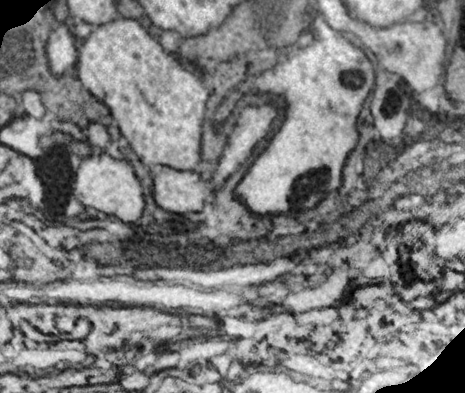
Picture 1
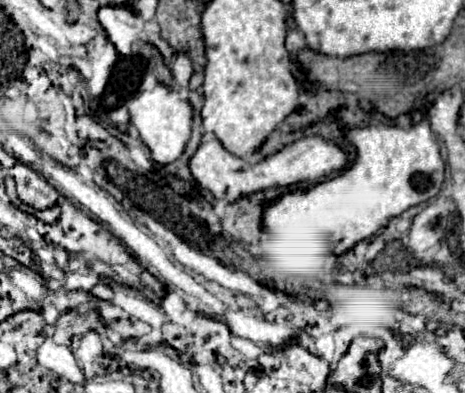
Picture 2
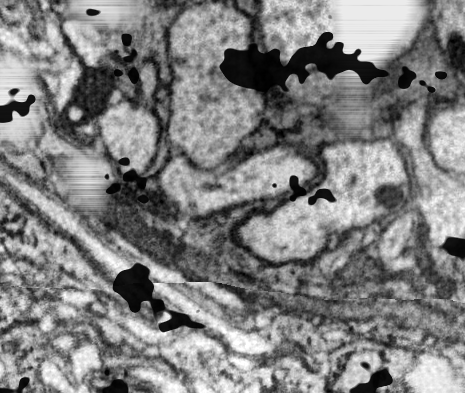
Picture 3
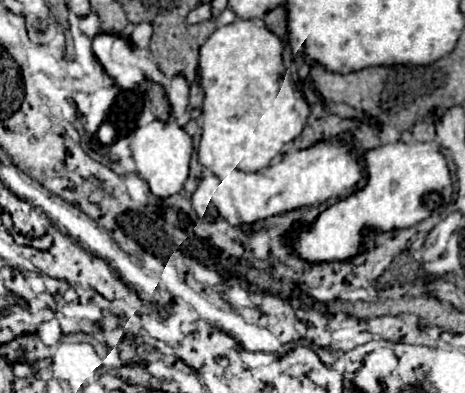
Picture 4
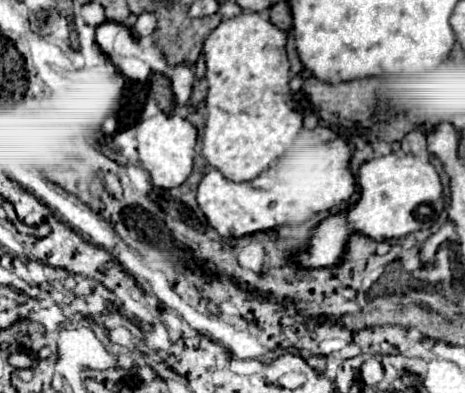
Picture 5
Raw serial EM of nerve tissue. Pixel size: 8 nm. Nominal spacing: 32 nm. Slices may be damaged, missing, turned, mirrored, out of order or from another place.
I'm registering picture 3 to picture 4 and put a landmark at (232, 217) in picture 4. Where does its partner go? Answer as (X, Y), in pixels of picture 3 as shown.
(191, 214)

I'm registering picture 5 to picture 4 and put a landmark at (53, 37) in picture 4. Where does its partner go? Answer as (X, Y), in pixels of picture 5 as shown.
(56, 28)

